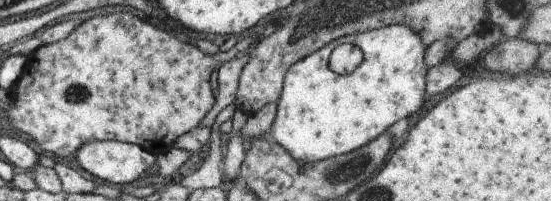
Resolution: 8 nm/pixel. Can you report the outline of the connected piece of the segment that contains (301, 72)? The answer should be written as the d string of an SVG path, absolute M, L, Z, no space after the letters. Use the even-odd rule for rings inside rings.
M390 24L329 41L285 71L282 91L276 101L277 112L267 137L284 148L290 159L300 162L325 160L362 147L398 119L410 117L422 110L427 72L423 60L424 52L425 47L418 34L406 24ZM342 44L358 47L362 51L362 61L352 73L336 75L328 69L328 55L336 45Z

